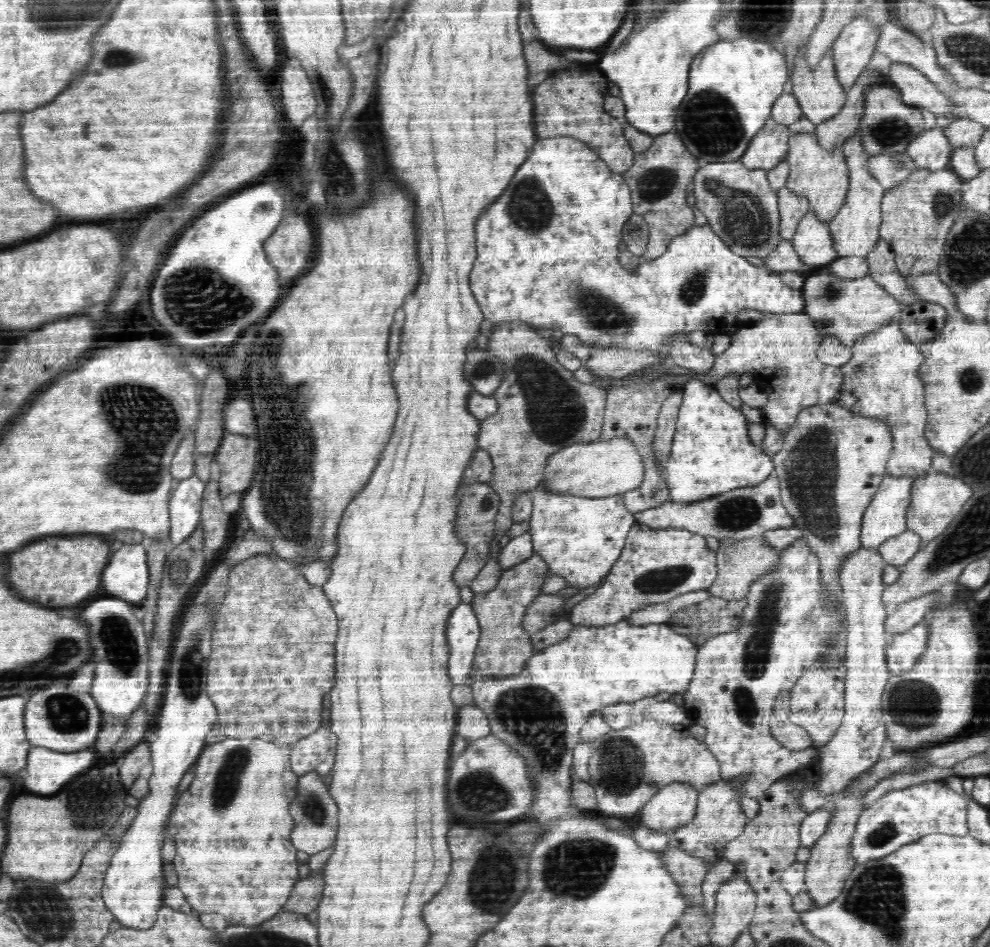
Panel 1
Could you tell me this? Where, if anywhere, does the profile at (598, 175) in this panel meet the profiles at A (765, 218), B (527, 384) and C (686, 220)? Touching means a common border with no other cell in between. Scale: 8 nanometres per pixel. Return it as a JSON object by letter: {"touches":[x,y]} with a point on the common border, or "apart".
{"A":{"touches":[724,241]},"B":{"touches":[517,321]},"C":{"touches":[669,243]}}

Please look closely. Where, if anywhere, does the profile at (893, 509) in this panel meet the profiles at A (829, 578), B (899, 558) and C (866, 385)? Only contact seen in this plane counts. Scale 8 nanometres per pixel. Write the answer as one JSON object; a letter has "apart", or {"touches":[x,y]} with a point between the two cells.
{"A":{"touches":[866,509]},"B":{"touches":[891,537]},"C":{"touches":[901,474]}}

